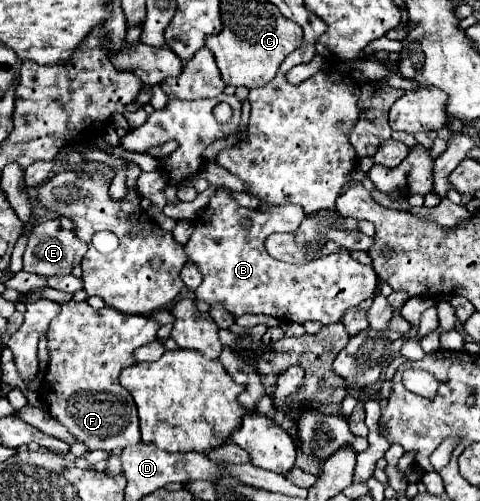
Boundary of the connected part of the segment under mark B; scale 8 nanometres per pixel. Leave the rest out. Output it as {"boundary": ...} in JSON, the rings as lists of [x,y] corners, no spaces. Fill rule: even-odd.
{"boundary":[[[219,188],[207,208],[195,220],[195,230],[185,244],[185,252],[203,274],[201,286],[195,290],[197,300],[223,304],[229,314],[267,314],[289,322],[317,320],[333,324],[343,318],[347,308],[371,298],[377,290],[377,274],[351,258],[341,248],[333,254],[307,260],[305,264],[287,264],[275,260],[265,250],[267,236],[275,232],[295,232],[305,218],[299,206],[281,206],[265,212],[241,208],[229,198],[231,190]]]}

